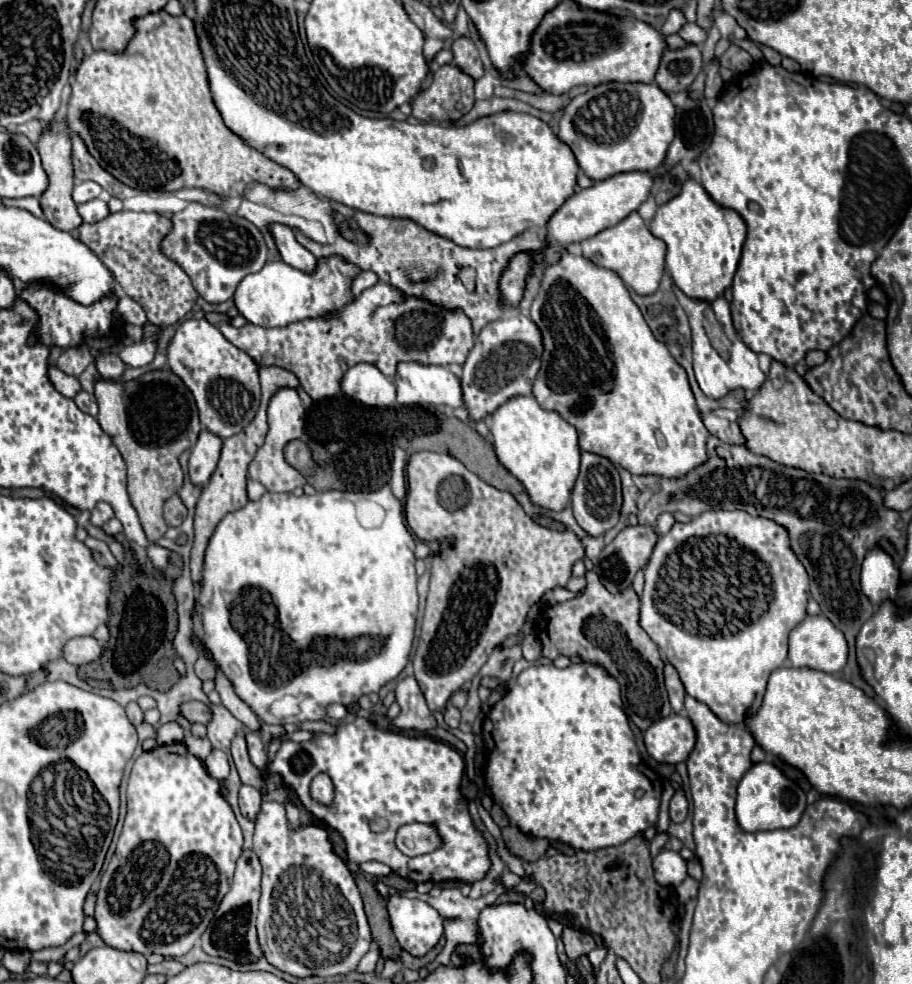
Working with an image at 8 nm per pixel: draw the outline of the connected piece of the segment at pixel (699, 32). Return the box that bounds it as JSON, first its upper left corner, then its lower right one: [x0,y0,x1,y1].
[678,24,706,44]

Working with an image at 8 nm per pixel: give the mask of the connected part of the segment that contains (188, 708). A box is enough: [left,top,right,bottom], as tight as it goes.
[180,702,212,724]

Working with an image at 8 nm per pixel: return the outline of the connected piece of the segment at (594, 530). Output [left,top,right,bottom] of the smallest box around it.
[572,452,622,536]

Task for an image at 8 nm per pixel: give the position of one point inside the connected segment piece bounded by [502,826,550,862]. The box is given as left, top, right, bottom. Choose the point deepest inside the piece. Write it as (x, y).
(527, 846)

